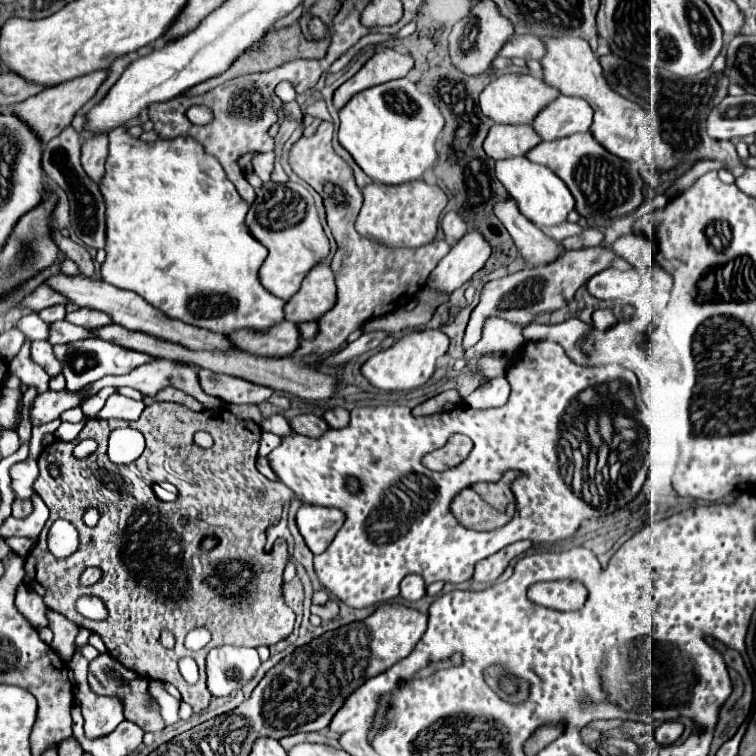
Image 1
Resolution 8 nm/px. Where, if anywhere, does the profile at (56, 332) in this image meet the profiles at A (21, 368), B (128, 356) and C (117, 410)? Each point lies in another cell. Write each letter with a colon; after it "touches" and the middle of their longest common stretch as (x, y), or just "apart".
A: apart
B: touches (75, 341)
C: apart

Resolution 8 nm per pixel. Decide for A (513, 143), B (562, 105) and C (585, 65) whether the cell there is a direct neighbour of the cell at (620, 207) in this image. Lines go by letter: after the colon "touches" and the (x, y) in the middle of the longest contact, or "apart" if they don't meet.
A: touches (533, 147)
B: touches (565, 136)
C: touches (611, 152)

